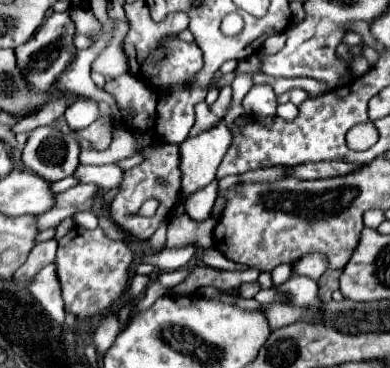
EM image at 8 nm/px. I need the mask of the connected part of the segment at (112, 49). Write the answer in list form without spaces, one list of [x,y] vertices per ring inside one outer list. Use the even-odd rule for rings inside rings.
[[[112,19],[114,33],[109,42],[109,47],[93,61],[93,71],[105,77],[119,77],[128,71],[128,60],[121,49],[122,41],[129,30],[125,22]]]

